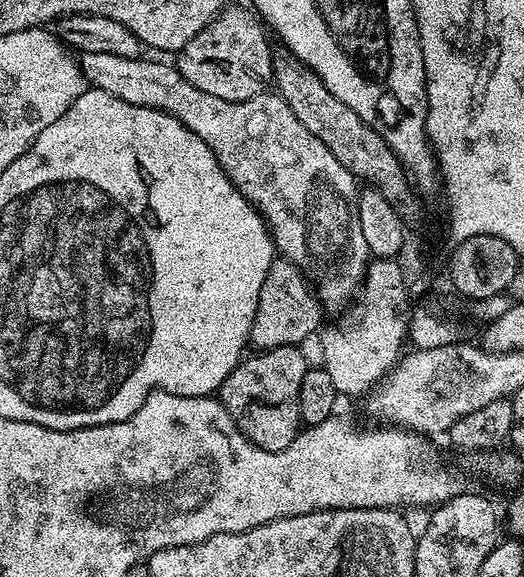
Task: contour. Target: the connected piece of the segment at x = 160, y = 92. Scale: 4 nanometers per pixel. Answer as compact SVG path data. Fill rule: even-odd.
M84 53L80 57L79 66L92 87L101 88L129 105L142 105L168 112L213 151L223 171L226 168L237 168L237 100L218 98L199 90L191 86L174 65L145 59Z

